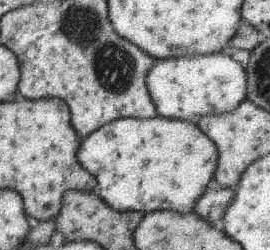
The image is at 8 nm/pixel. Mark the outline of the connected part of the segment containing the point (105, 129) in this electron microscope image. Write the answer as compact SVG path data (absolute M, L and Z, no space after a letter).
M156 116L150 119L122 118L110 121L80 139L76 160L89 172L97 184L96 194L115 211L172 210L190 212L194 202L204 194L206 184L214 176L217 150L214 143L202 134L196 124Z

